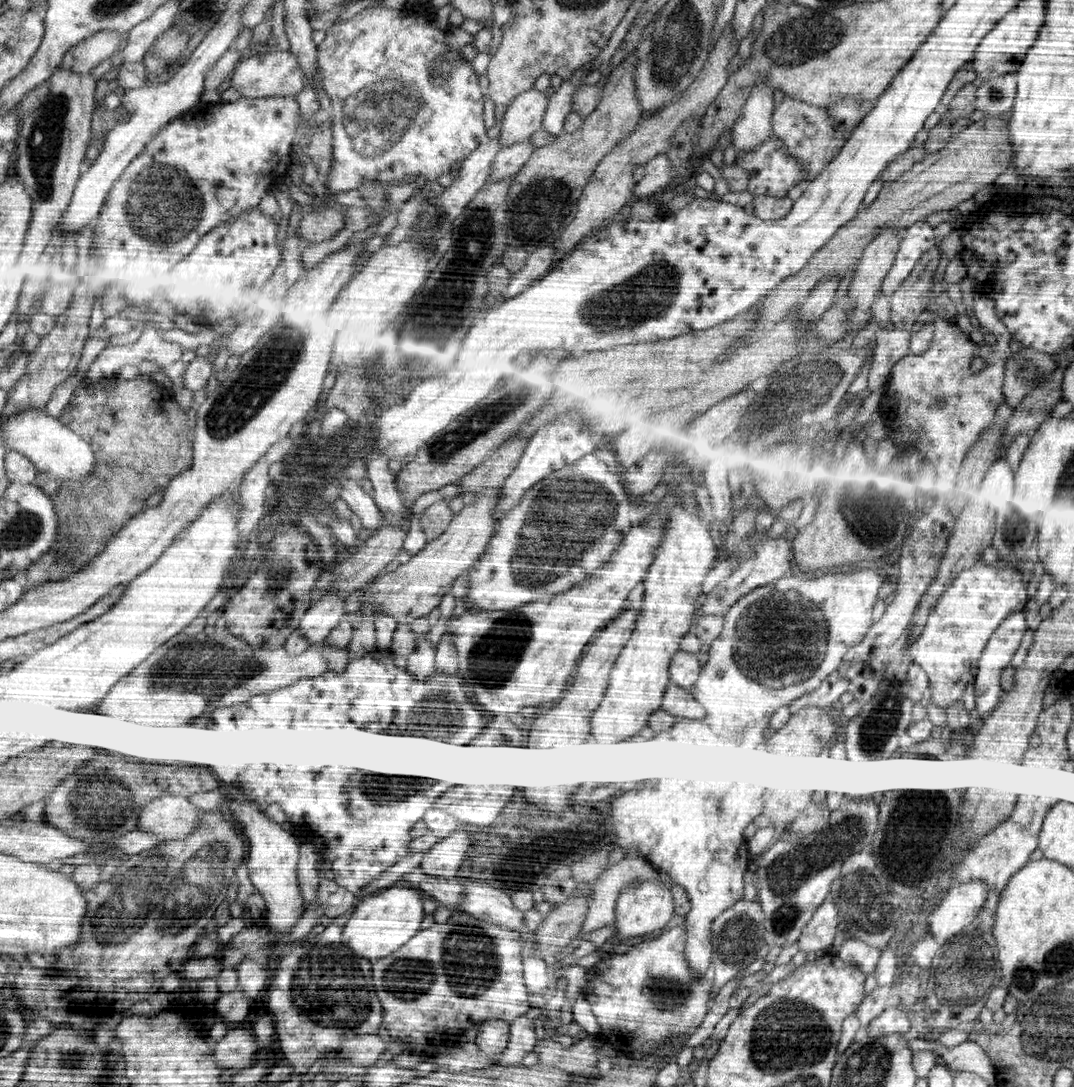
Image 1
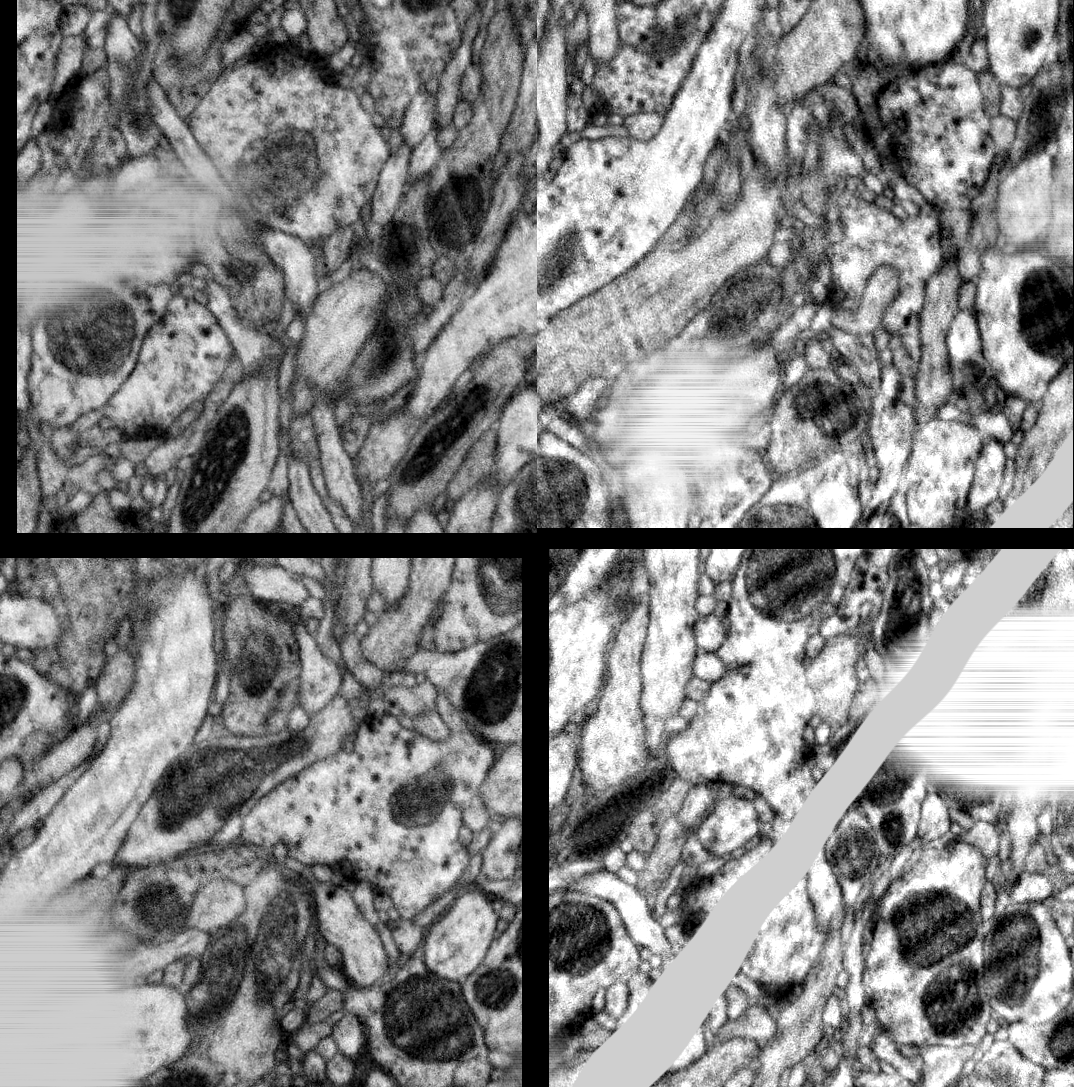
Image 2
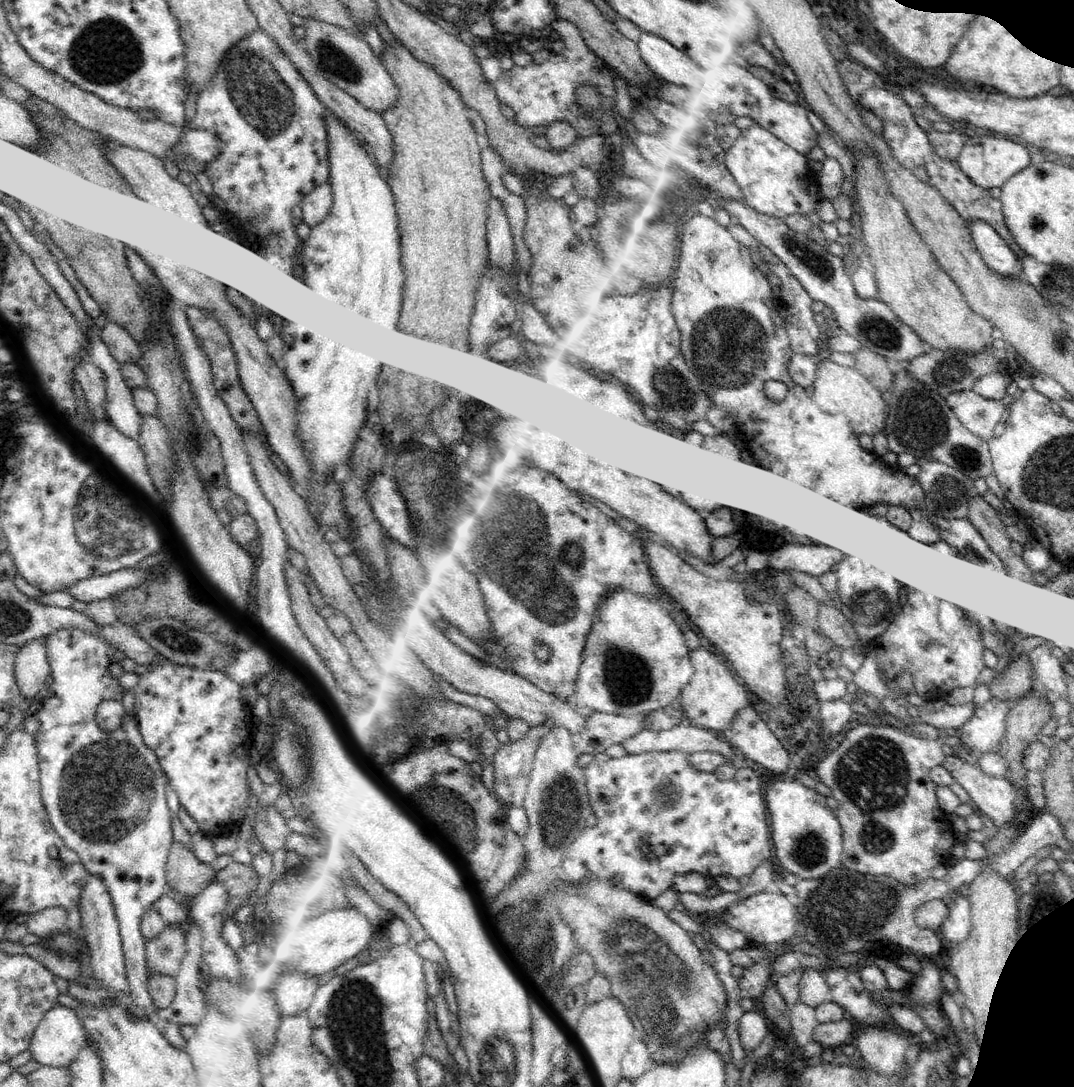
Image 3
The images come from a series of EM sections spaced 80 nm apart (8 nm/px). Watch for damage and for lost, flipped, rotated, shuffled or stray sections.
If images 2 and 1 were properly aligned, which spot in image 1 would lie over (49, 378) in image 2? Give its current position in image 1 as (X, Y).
(104, 236)

